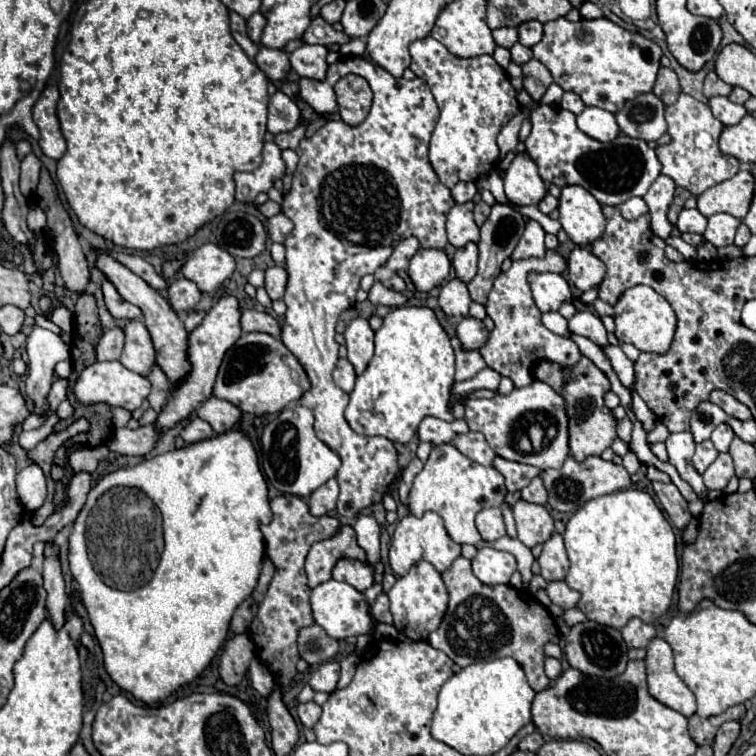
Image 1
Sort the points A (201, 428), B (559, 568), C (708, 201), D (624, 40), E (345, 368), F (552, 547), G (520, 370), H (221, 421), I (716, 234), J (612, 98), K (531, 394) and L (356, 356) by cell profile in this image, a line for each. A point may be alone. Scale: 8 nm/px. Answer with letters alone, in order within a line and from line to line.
A
B F
C
D J
E
G
H
I
K
L

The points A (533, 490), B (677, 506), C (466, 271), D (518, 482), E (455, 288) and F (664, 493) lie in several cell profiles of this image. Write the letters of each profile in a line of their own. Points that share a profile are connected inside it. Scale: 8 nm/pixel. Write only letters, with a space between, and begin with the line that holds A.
A
B F
C
D
E

